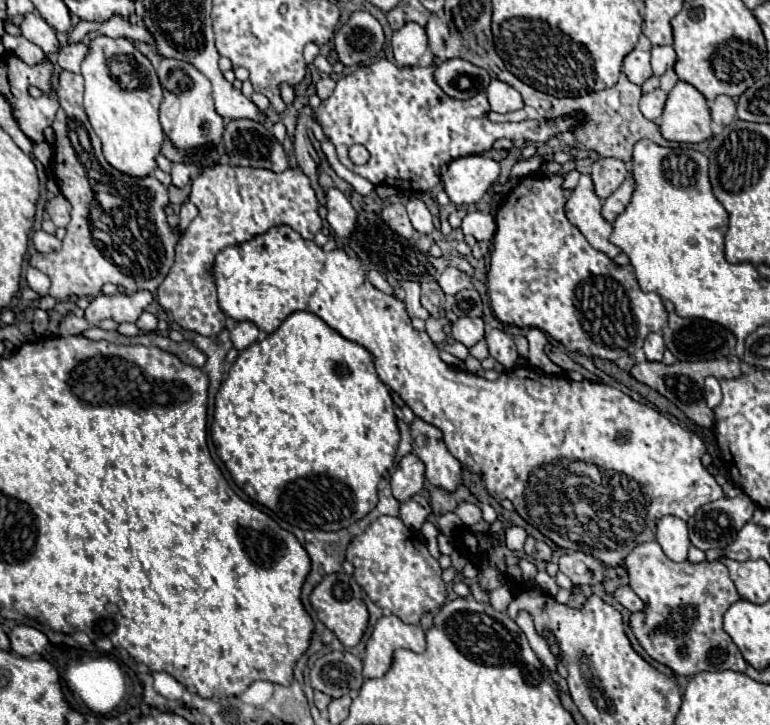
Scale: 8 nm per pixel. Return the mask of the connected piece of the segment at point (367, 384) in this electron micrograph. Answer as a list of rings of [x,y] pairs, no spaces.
[[[308,311],[292,313],[264,341],[252,343],[248,349],[244,349],[238,355],[238,359],[234,361],[234,365],[228,373],[228,379],[222,383],[222,387],[216,395],[214,423],[212,423],[210,431],[212,431],[212,441],[216,445],[218,457],[224,461],[234,483],[252,501],[268,507],[280,519],[286,519],[290,525],[296,525],[300,529],[320,529],[320,531],[338,531],[338,529],[350,527],[376,507],[378,483],[384,477],[384,473],[390,467],[394,467],[394,457],[396,457],[396,449],[398,449],[398,441],[400,441],[396,415],[394,415],[394,403],[392,403],[388,387],[380,381],[380,377],[376,373],[374,357],[362,345],[344,339],[338,331],[334,331],[320,317],[316,317],[314,313],[308,313]]]

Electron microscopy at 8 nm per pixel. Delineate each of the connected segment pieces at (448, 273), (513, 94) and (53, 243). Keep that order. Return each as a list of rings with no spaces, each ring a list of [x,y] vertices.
[[[448,267],[448,269],[440,275],[438,283],[440,283],[440,287],[442,287],[442,291],[444,291],[446,295],[456,295],[458,291],[472,287],[470,277],[468,277],[466,273],[454,269],[454,267]]]
[[[494,79],[488,85],[486,93],[488,93],[490,109],[496,111],[496,113],[510,113],[510,111],[516,111],[516,109],[522,109],[524,107],[520,93],[514,87],[506,85],[504,81]]]
[[[42,229],[34,233],[32,241],[34,241],[34,247],[36,247],[40,253],[52,253],[52,251],[58,251],[58,249],[62,247],[62,241],[60,241],[60,239],[56,239],[54,235],[48,235],[48,233],[42,231]]]

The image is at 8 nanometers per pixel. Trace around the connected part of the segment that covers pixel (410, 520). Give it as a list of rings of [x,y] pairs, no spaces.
[[[414,495],[410,501],[400,505],[400,517],[408,529],[420,531],[430,515],[432,515],[432,505],[430,499],[424,495]]]

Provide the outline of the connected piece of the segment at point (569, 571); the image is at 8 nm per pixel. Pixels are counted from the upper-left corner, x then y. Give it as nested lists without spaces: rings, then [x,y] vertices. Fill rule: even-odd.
[[[582,551],[564,553],[558,561],[560,571],[572,579],[574,585],[598,585],[602,583],[604,565],[596,561],[592,555],[586,555]]]

